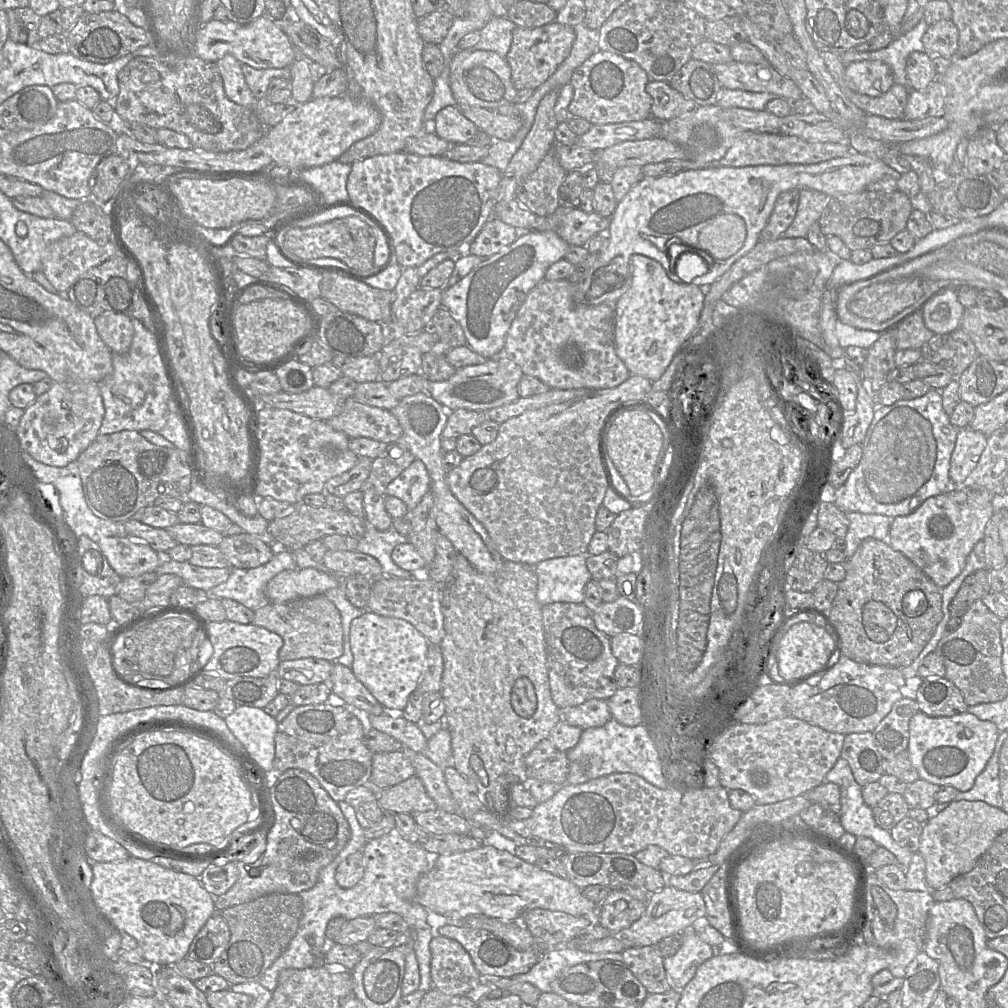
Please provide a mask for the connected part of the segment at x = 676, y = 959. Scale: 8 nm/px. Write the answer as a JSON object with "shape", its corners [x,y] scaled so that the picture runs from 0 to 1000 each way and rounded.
{"shape":[[[687,919],[681,921],[675,941],[658,953],[666,980],[676,985],[688,969],[691,960],[707,948],[706,938]]]}

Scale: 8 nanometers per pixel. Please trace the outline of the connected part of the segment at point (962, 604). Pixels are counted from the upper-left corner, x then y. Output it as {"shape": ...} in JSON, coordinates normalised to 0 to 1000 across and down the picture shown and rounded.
{"shape":[[[980,564],[962,568],[941,598],[941,615],[938,620],[938,628],[947,626],[953,620],[954,614],[963,600],[974,595],[983,586]]]}

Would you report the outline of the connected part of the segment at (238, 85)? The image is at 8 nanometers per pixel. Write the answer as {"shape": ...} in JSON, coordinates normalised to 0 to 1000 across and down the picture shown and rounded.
{"shape":[[[223,55],[213,63],[221,79],[224,95],[236,104],[252,106],[254,97],[243,80],[240,63],[230,55]]]}

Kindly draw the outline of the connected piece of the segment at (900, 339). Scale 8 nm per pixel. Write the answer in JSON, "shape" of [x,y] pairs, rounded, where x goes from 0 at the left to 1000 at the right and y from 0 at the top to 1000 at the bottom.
{"shape":[[[914,308],[908,309],[889,325],[890,347],[913,346],[928,333],[919,325]]]}

